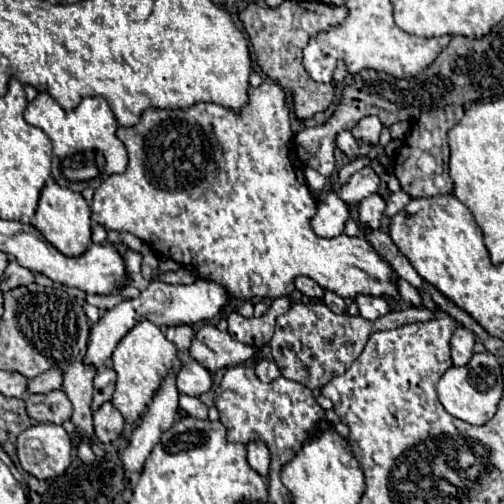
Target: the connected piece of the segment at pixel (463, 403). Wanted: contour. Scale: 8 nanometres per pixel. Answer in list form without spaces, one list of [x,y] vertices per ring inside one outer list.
[[[475,353],[465,367],[449,367],[437,385],[439,401],[453,417],[471,425],[485,425],[497,411],[497,403],[503,397],[501,361],[491,353]]]

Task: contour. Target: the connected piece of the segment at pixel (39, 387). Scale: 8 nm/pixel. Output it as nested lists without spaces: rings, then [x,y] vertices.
[[[49,369],[29,381],[29,393],[49,393],[53,389],[61,389],[63,373],[59,369]]]

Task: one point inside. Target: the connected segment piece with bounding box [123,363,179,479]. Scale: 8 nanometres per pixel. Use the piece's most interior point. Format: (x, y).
(160, 415)

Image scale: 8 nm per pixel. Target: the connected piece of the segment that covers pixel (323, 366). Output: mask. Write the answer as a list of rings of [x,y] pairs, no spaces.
[[[299,303],[299,305],[293,305],[289,313],[277,317],[275,335],[269,347],[283,377],[297,381],[309,389],[315,389],[315,387],[327,385],[333,377],[339,377],[341,373],[345,373],[345,369],[349,369],[349,365],[359,357],[371,333],[395,329],[405,323],[427,321],[431,317],[433,317],[433,311],[429,309],[409,307],[409,309],[393,311],[385,317],[379,317],[377,321],[365,321],[361,315],[357,317],[349,313],[337,315],[331,309],[327,309],[325,303],[309,303],[309,305]]]

